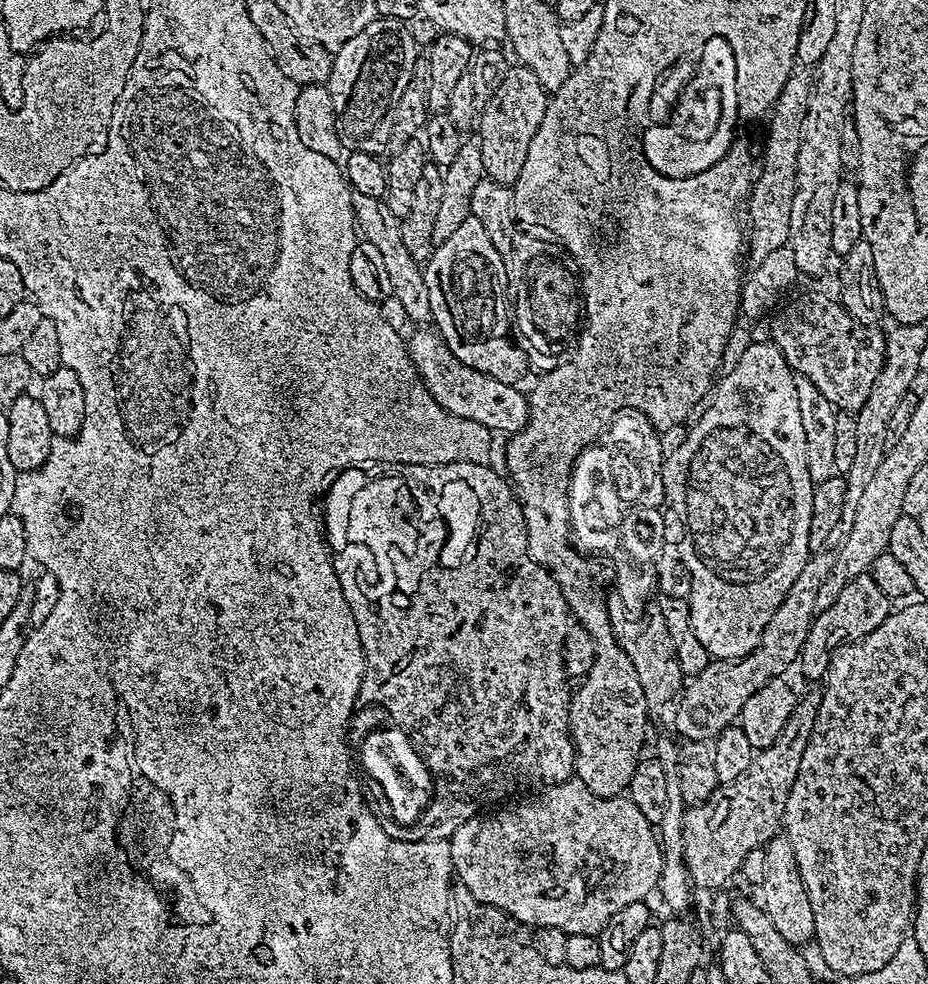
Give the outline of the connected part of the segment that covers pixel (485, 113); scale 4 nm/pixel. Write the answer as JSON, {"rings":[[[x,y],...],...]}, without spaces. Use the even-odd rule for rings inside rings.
{"rings":[[[523,66],[509,67],[502,78],[502,86],[498,86],[498,94],[490,98],[478,116],[478,139],[487,179],[507,186],[515,185],[518,174],[522,174],[522,166],[526,166],[530,142],[534,142],[534,134],[538,134],[538,126],[542,126],[549,101],[550,94],[539,85],[532,70]]]}

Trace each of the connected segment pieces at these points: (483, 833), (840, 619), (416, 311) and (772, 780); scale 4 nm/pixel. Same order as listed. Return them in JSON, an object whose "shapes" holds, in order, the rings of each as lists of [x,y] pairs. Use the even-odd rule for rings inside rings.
{"shapes":[[[[569,782],[567,784],[557,784],[555,788],[547,789],[543,794],[529,800],[532,800],[529,804],[516,804],[520,802],[512,802],[507,806],[497,807],[487,814],[478,815],[473,820],[468,820],[462,826],[458,826],[458,830],[451,833],[450,836],[452,867],[458,880],[464,883],[461,885],[463,885],[475,900],[481,900],[489,908],[502,909],[503,912],[508,913],[513,920],[519,922],[521,925],[534,924],[533,926],[537,929],[548,927],[548,918],[554,918],[554,902],[582,902],[586,898],[586,894],[580,892],[582,890],[580,888],[582,882],[584,882],[584,886],[588,886],[586,882],[596,882],[596,880],[602,882],[604,876],[620,876],[622,870],[632,870],[632,862],[662,862],[662,848],[658,843],[658,836],[654,831],[653,825],[648,824],[646,818],[642,816],[641,811],[628,798],[621,798],[620,796],[596,796],[585,784]]],[[[870,574],[854,578],[845,588],[835,593],[836,601],[829,608],[821,607],[815,613],[815,619],[806,634],[806,642],[800,651],[798,668],[804,671],[808,680],[823,681],[828,675],[828,670],[834,664],[832,655],[839,650],[843,644],[855,645],[875,630],[882,626],[884,620],[889,619],[888,605],[890,599]]],[[[356,196],[354,200],[354,215],[363,239],[374,242],[375,248],[382,254],[386,271],[390,277],[392,295],[402,302],[408,315],[408,323],[412,326],[428,326],[433,323],[432,307],[430,306],[430,290],[426,290],[424,268],[406,251],[402,243],[400,219],[390,214],[390,206],[382,198],[366,198]],[[418,324],[418,325],[415,325]]],[[[786,730],[775,743],[761,749],[752,759],[752,765],[740,778],[732,783],[717,785],[710,798],[704,804],[687,807],[683,816],[683,844],[684,861],[686,862],[688,876],[695,885],[700,886],[704,880],[703,870],[708,874],[708,884],[712,888],[724,885],[730,876],[736,876],[742,867],[743,860],[748,852],[758,847],[763,847],[779,831],[784,820],[786,801],[790,790],[794,786],[801,766],[807,739],[801,732],[794,733]]]]}

